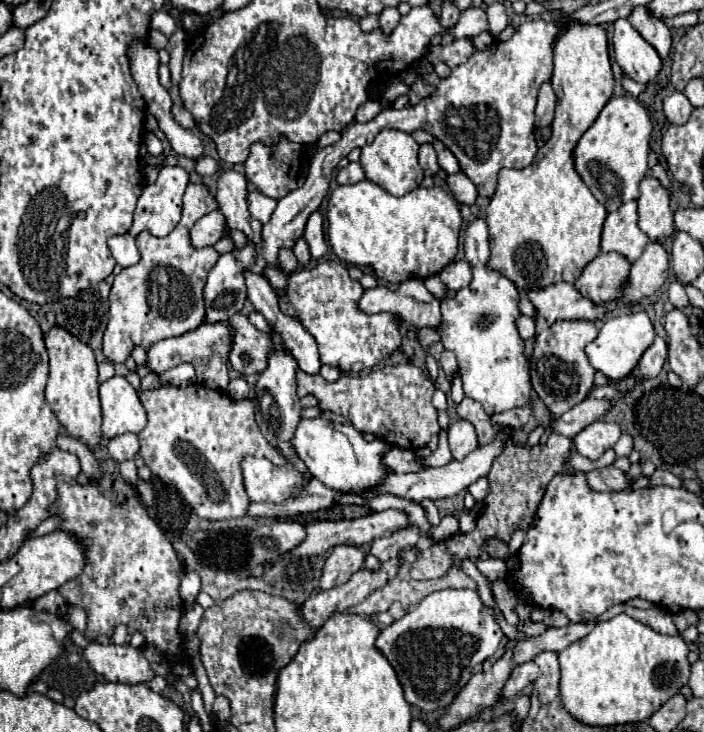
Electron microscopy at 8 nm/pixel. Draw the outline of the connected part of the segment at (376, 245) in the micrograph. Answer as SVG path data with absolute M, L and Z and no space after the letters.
M362 180L358 184L338 186L328 200L328 240L334 254L354 266L372 268L378 278L386 282L404 282L410 278L424 280L428 276L438 274L446 264L450 264L458 252L458 234L462 226L460 208L454 196L438 186L422 188L396 198L382 190L378 184L370 180Z

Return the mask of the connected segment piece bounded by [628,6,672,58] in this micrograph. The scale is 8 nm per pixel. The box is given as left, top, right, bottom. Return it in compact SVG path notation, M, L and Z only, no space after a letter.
M634 6L630 16L628 16L628 22L642 34L644 40L648 40L658 52L662 58L668 56L670 52L670 46L672 46L672 38L670 38L670 30L664 22L660 22L658 18L654 18L646 6Z

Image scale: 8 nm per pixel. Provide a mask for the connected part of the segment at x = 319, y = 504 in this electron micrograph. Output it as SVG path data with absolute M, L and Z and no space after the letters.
M312 478L308 488L300 496L286 500L282 506L252 502L248 508L248 514L250 516L266 516L266 518L272 518L272 516L284 518L284 516L294 516L294 514L308 514L308 512L316 512L316 510L332 506L334 500L340 496L342 494L332 492L330 488L324 488L324 484L320 484L316 478Z

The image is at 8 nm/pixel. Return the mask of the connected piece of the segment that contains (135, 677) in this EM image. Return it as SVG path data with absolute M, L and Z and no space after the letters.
M90 642L84 652L84 660L88 666L104 676L110 682L126 682L126 684L142 684L154 678L154 672L140 648L126 646L104 646L98 642Z

